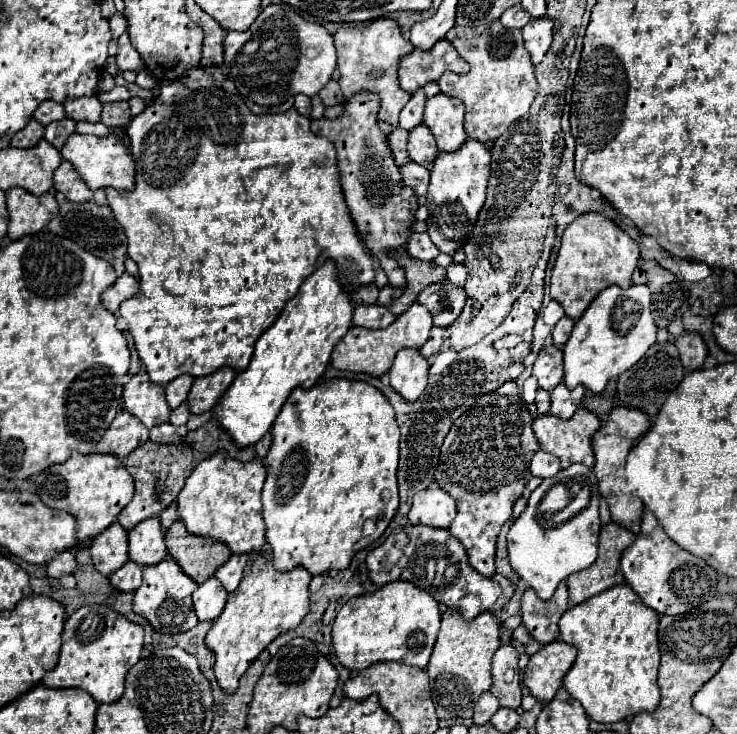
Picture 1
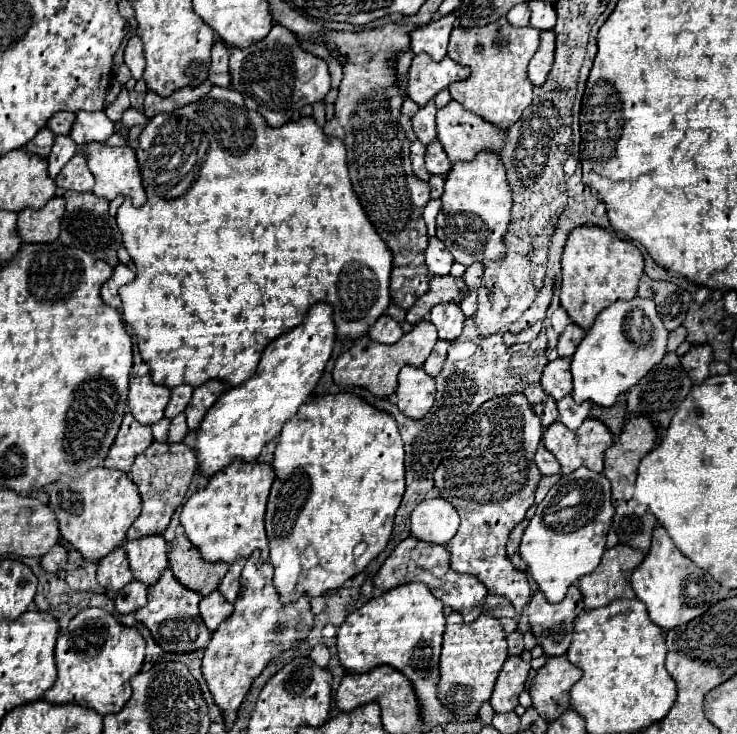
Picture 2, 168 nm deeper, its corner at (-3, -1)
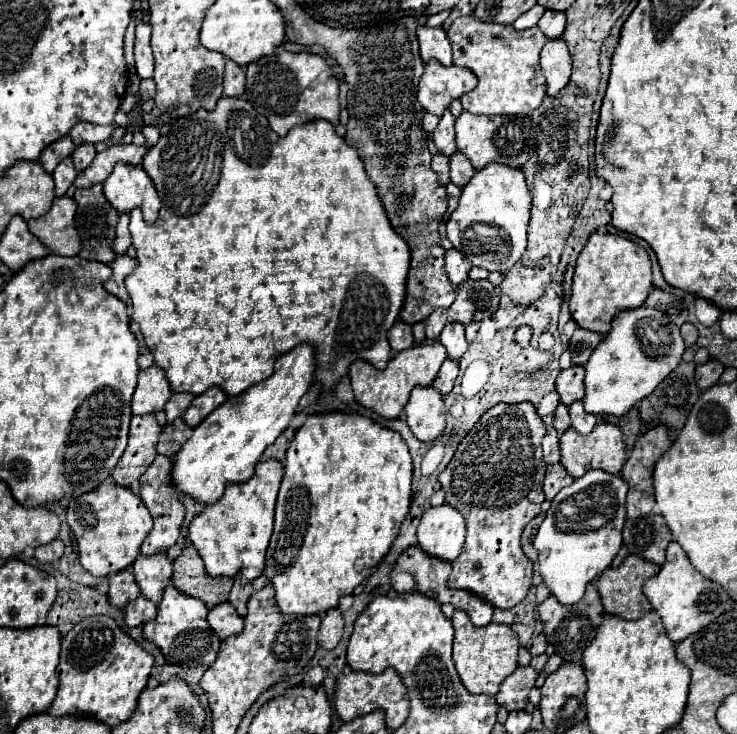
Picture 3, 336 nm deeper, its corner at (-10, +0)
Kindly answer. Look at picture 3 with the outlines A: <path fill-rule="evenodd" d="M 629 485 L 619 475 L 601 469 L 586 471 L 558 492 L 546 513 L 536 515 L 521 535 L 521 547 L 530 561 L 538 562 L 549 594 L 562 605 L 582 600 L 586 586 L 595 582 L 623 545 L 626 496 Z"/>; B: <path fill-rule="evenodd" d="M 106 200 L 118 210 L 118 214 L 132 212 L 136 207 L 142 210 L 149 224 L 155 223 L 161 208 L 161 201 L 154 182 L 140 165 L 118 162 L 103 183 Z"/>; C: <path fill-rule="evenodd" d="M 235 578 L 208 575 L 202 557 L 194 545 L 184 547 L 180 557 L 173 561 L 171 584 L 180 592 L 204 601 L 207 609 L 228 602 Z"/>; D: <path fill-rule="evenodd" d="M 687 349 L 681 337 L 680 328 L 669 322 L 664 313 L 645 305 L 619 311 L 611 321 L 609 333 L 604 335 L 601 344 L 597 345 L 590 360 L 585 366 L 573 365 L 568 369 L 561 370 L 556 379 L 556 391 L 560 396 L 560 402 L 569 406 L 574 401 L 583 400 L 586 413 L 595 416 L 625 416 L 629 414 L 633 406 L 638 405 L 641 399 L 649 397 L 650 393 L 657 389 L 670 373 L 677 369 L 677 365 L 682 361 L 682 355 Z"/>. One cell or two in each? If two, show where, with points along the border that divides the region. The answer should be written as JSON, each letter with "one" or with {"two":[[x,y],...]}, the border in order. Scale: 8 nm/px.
{"A":{"two":[[545,513],[531,540],[533,548],[537,553],[537,560]]},"B":"one","C":"one","D":{"two":[[585,366],[583,383],[583,399]]}}

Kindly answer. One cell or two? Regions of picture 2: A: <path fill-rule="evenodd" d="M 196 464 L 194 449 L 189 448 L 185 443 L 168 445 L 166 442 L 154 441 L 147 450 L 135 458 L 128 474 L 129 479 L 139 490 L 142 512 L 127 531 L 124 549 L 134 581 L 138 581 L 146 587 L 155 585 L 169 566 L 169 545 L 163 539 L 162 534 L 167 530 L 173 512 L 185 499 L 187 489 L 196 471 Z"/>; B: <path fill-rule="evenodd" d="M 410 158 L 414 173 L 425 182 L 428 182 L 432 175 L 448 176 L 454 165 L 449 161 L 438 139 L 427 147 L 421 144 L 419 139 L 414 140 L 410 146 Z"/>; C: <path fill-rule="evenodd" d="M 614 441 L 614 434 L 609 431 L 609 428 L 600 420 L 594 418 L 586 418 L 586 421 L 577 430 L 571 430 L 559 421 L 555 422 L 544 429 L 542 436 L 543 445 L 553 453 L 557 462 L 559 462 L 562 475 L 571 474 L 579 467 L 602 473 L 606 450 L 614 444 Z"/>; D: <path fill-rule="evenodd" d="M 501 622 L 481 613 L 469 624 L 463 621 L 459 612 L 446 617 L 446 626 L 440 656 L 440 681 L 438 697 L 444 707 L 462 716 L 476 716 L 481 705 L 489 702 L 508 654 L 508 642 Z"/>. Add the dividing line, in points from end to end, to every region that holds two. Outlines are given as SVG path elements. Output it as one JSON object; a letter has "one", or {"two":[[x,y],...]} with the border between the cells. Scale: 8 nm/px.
{"A":{"two":[[161,535],[156,534],[126,541]]},"B":{"two":[[426,147],[424,165],[432,174]]},"C":"one","D":"one"}

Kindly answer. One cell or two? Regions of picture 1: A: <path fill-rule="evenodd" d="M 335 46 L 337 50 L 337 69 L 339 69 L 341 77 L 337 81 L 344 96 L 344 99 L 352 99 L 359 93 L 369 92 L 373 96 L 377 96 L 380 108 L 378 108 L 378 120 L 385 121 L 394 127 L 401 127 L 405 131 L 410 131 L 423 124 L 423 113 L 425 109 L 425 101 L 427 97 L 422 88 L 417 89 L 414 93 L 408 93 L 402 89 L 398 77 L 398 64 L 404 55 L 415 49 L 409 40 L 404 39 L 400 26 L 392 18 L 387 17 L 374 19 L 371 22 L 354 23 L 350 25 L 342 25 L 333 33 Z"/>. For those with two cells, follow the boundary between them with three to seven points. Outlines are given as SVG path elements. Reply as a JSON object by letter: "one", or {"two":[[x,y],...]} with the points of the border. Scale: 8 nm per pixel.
{"A":{"two":[[411,94],[399,110],[399,126]]}}

